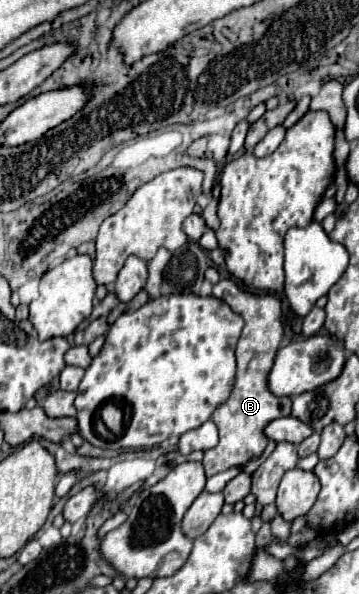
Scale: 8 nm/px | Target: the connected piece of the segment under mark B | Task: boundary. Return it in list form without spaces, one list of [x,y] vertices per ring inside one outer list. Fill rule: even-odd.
[[[235,280],[217,282],[211,290],[211,296],[229,304],[229,308],[245,320],[245,328],[235,348],[237,376],[233,392],[229,400],[213,412],[213,422],[219,428],[219,444],[207,450],[203,456],[205,476],[225,472],[233,466],[243,468],[249,460],[259,458],[269,442],[265,436],[265,426],[275,418],[291,414],[291,398],[279,398],[267,388],[267,376],[283,338],[281,302],[271,294],[251,294],[243,290]]]

